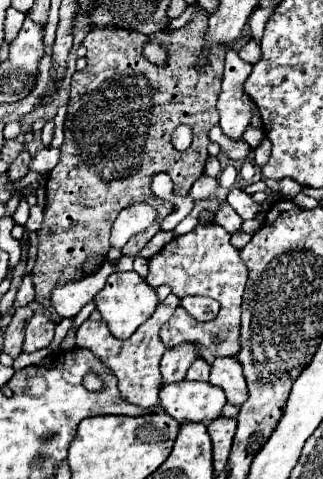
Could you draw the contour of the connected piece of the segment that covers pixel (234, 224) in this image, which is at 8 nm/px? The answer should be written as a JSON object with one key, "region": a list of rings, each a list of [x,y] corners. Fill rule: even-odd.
{"region":[[[224,201],[224,203],[218,207],[218,211],[216,211],[214,223],[220,225],[220,227],[224,227],[228,233],[234,233],[234,231],[240,229],[242,217],[240,217],[236,211],[232,211],[232,207]]]}

